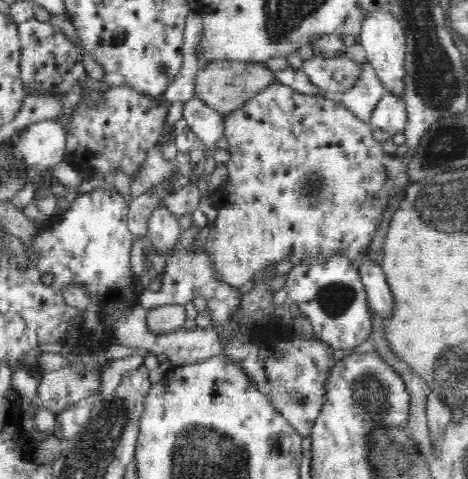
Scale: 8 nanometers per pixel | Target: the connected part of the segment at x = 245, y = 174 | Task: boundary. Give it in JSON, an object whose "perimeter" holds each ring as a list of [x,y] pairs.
{"perimeter":[[[274,83],[268,88],[264,88],[253,96],[242,108],[229,112],[224,120],[224,138],[228,141],[227,152],[230,154],[230,160],[227,162],[228,182],[220,194],[222,206],[217,208],[218,214],[215,221],[207,227],[206,248],[208,256],[211,256],[212,263],[216,270],[216,279],[224,280],[224,283],[230,283],[234,287],[246,284],[259,270],[267,268],[270,262],[277,264],[282,260],[302,261],[310,258],[328,259],[330,256],[345,256],[355,262],[360,256],[363,256],[362,250],[372,242],[374,234],[380,228],[380,222],[384,218],[384,212],[388,204],[392,202],[392,196],[406,186],[411,186],[408,179],[408,166],[398,158],[392,158],[392,155],[384,153],[382,143],[375,140],[372,136],[371,123],[366,123],[356,117],[352,111],[336,97],[310,96],[298,92],[290,85]]]}

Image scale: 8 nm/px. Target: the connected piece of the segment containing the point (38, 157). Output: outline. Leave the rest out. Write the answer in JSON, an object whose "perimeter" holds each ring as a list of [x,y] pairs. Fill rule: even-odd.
{"perimeter":[[[57,119],[43,120],[31,125],[28,125],[15,142],[15,151],[20,153],[20,158],[25,160],[27,168],[37,168],[37,172],[52,170],[52,168],[62,162],[66,155],[67,136],[64,133],[64,126]]]}

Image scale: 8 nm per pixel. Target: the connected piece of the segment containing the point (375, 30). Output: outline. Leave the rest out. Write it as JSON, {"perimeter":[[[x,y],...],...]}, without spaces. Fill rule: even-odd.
{"perimeter":[[[388,6],[372,12],[360,28],[360,44],[367,54],[367,62],[376,69],[376,74],[386,90],[402,97],[404,94],[404,62],[406,62],[407,48],[406,37],[401,24],[392,15]]]}

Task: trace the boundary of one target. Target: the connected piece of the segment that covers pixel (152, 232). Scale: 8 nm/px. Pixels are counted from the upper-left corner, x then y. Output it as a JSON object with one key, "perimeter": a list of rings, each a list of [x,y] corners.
{"perimeter":[[[164,204],[160,208],[156,208],[148,218],[146,235],[158,255],[168,257],[171,253],[173,244],[181,231],[180,221],[181,219],[174,216],[174,213]]]}

